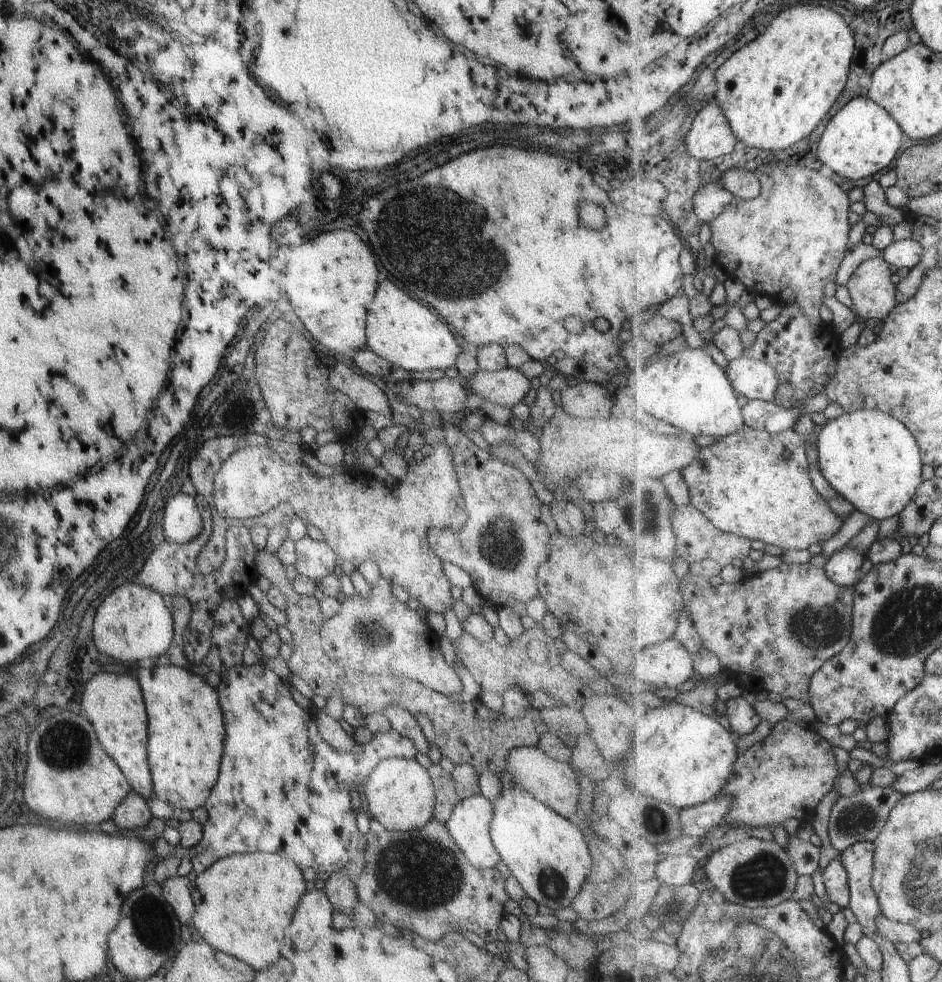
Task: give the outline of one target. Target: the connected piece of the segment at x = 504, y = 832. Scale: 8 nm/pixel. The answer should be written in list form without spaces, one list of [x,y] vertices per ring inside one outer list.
[[[505,772],[498,778],[501,795],[492,804],[489,833],[494,851],[526,896],[539,906],[554,911],[569,906],[590,871],[590,854],[582,832],[513,783]]]

